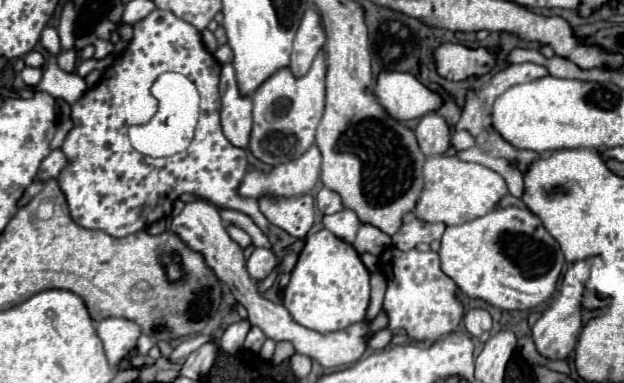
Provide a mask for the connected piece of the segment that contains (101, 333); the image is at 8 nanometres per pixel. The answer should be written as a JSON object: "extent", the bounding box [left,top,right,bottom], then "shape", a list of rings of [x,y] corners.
{"extent":[97,318,141,366],"shape":[[[105,318],[97,324],[97,336],[103,340],[109,364],[117,366],[137,346],[141,328],[125,318]]]}

